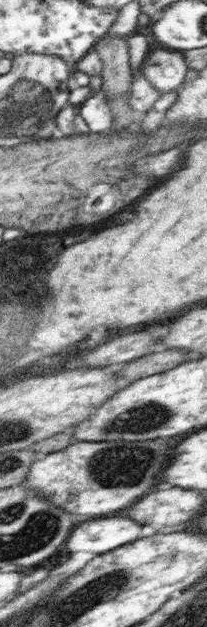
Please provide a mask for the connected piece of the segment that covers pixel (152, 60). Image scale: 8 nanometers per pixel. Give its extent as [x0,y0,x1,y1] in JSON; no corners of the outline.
[143,49,188,96]

